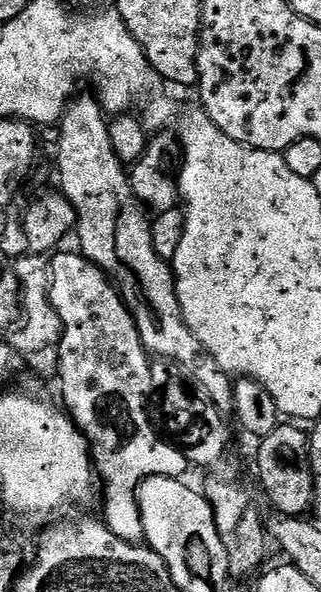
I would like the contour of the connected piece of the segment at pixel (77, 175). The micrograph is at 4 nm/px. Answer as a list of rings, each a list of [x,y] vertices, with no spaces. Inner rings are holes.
[[[75,96],[72,103],[67,104],[57,130],[58,173],[62,176],[60,192],[78,210],[76,238],[82,244],[80,252],[110,274],[140,331],[146,352],[155,358],[178,361],[187,367],[193,366],[193,361],[199,356],[196,368],[198,384],[208,391],[219,409],[229,410],[234,399],[231,374],[219,369],[215,361],[203,355],[202,344],[184,323],[171,262],[156,255],[148,210],[138,200],[127,166],[123,165],[116,151],[112,151],[107,114],[99,105],[97,96],[82,96]]]

